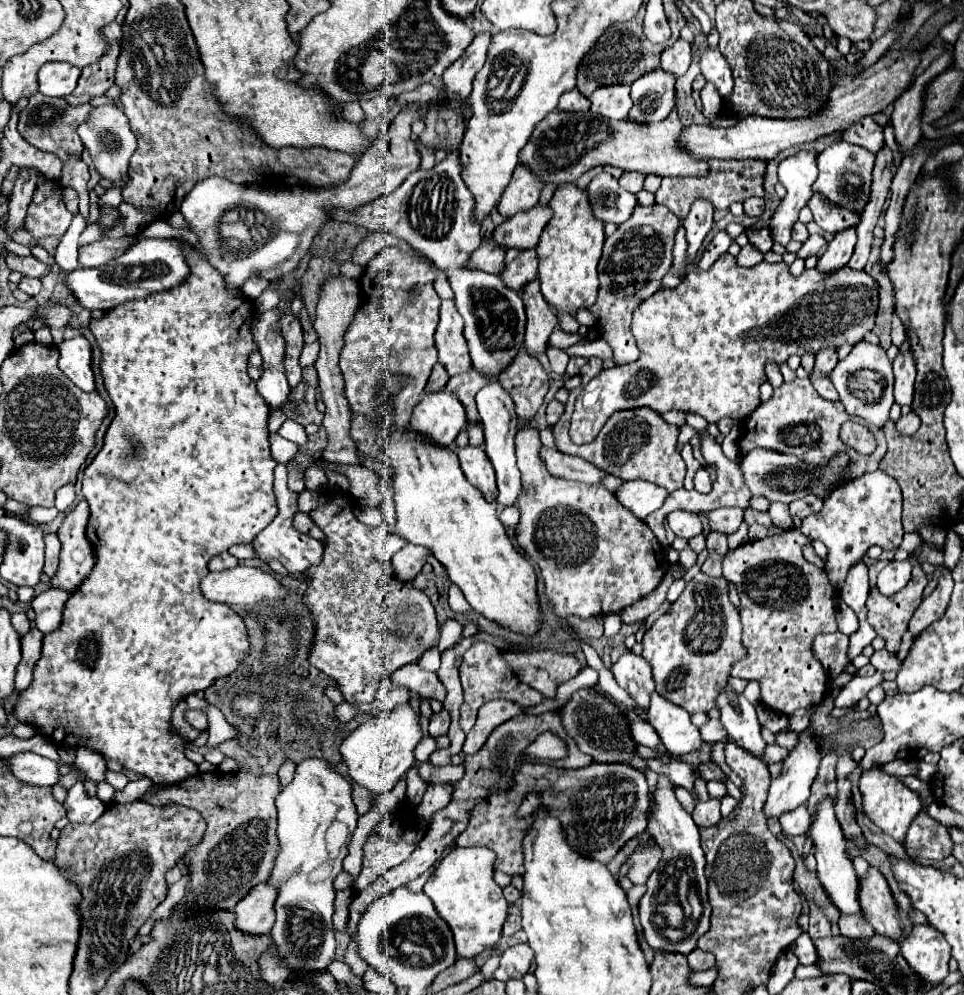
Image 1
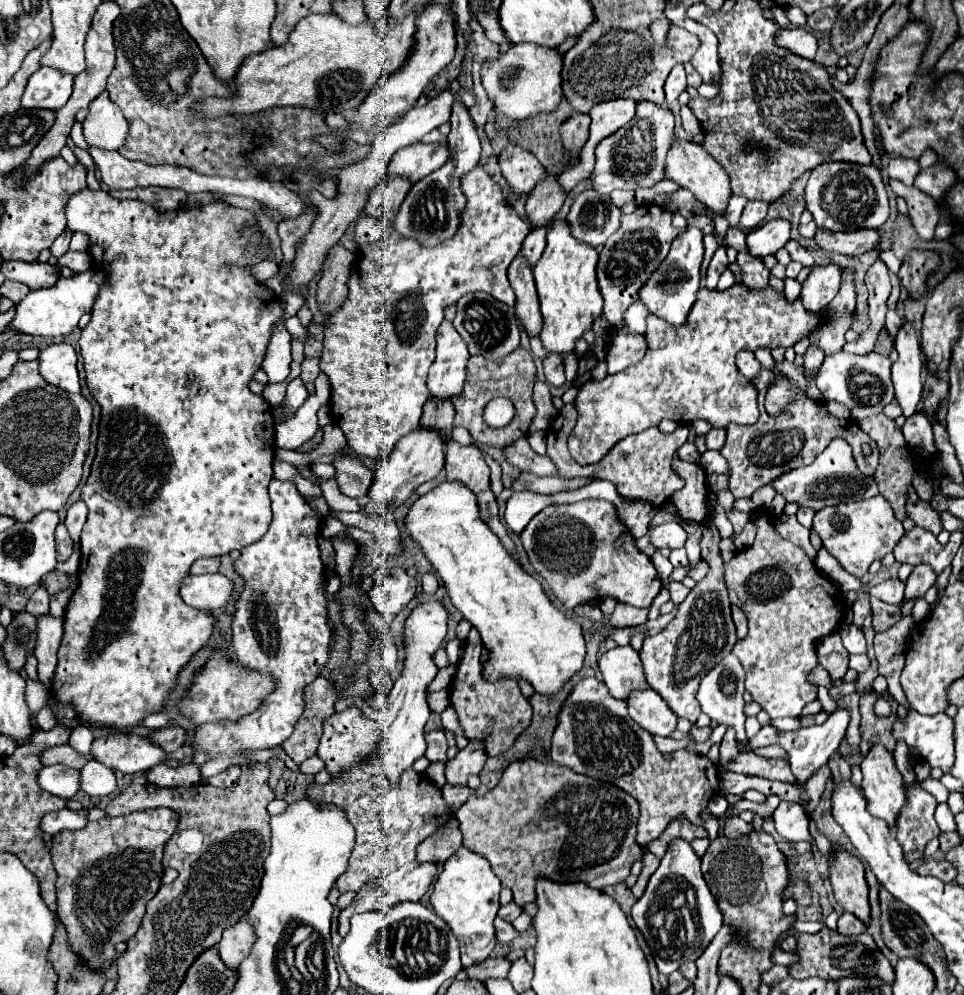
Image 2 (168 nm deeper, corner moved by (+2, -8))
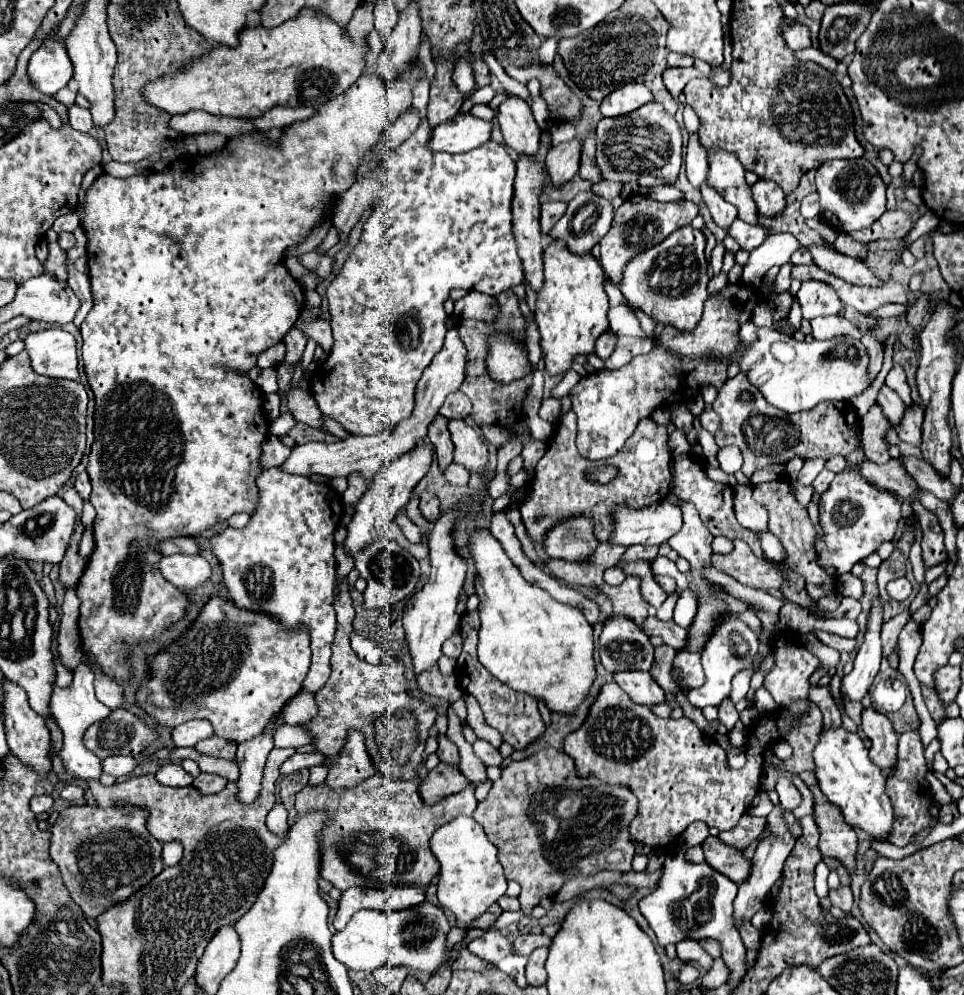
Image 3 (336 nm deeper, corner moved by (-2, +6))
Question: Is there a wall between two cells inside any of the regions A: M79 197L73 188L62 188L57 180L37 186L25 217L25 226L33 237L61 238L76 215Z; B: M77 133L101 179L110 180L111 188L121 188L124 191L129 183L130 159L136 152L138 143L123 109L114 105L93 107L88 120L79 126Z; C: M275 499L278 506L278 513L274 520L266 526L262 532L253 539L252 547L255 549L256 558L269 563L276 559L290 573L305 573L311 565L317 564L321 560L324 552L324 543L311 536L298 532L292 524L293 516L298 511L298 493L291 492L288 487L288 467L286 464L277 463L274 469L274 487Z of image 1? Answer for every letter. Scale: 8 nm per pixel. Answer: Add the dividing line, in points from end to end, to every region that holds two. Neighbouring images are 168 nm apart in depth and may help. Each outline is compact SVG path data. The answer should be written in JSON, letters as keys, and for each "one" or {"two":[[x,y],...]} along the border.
{"A":{"two":[[62,188],[60,199],[73,215]]},"B":"one","C":"one"}

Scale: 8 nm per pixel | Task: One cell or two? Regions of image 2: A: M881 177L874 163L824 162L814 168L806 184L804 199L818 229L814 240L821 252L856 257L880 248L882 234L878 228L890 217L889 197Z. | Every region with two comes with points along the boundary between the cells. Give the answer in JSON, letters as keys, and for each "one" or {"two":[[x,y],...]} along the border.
{"A":{"two":[[877,229],[864,228],[855,231],[818,230]]}}

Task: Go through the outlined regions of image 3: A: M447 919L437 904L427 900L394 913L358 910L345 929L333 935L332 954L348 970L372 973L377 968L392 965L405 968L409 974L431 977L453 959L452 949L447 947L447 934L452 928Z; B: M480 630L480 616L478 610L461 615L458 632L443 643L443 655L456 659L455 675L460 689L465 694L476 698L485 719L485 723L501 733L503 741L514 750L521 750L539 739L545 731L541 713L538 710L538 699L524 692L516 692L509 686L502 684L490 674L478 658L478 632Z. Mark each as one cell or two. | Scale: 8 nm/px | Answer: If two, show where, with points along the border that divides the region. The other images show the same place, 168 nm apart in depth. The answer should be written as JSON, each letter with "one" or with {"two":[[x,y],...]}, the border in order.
{"A":"one","B":{"two":[[458,630],[461,638],[461,651],[456,659]]}}

